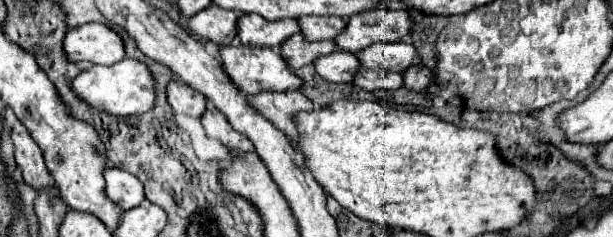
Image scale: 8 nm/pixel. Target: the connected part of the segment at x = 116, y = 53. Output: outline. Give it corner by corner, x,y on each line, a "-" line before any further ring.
86,23
72,27
64,35
64,53
72,63
114,65
124,57
124,45
118,33
104,23

